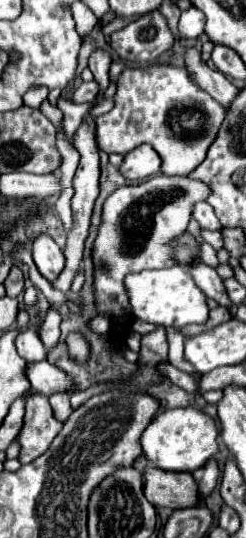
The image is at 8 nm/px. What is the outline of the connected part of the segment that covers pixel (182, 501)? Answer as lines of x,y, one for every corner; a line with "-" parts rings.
146,468
144,492
154,506
166,508
194,508
204,498
198,496
198,484
188,472
166,472
160,468

